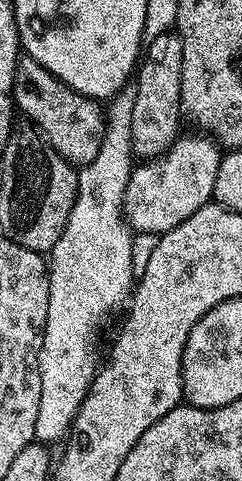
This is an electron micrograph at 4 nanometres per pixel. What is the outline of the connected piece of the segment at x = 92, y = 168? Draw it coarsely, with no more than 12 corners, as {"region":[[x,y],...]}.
{"region":[[135,87],[50,253],[36,440],[69,435],[100,319],[134,288]]}

